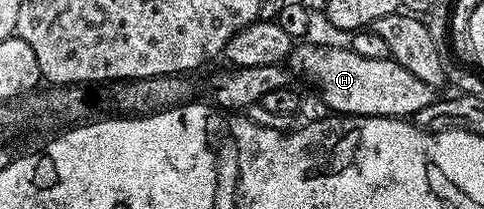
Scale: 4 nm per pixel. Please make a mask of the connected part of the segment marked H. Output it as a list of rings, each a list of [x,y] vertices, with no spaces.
[[[299,43],[290,53],[288,68],[294,74],[302,72],[308,83],[315,84],[323,102],[330,107],[327,109],[334,114],[413,118],[436,99],[436,90],[428,82],[416,78],[396,61],[364,58],[349,46],[325,48],[322,44]]]

